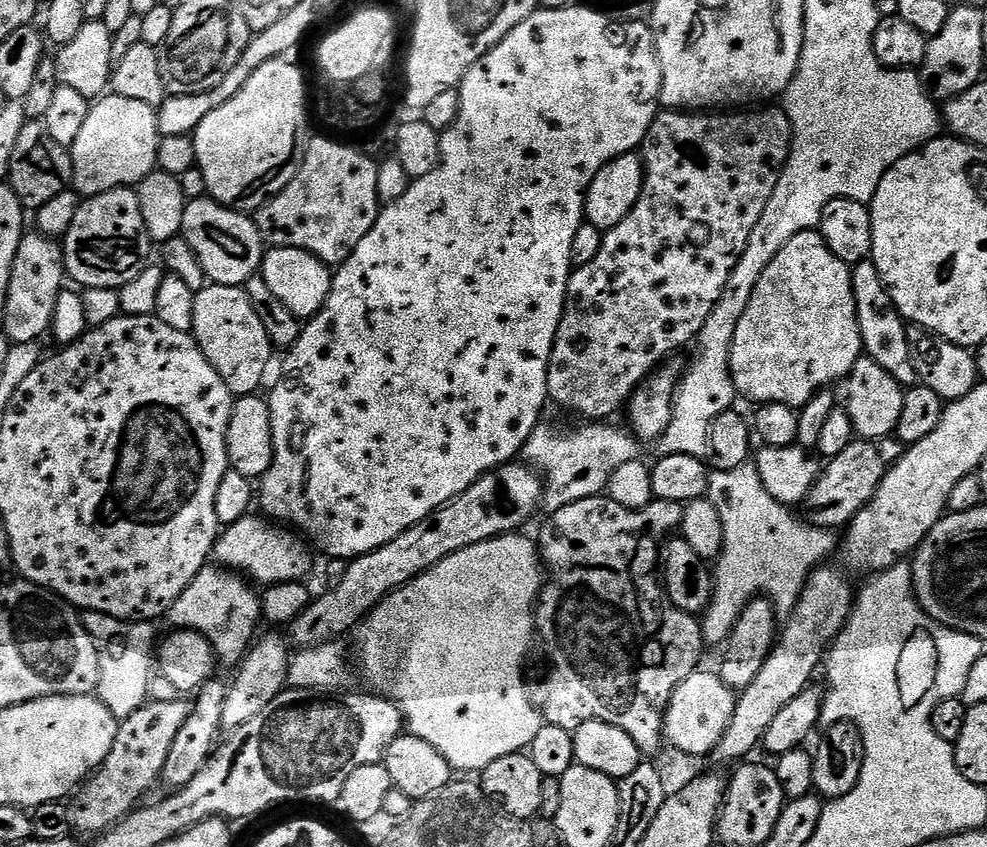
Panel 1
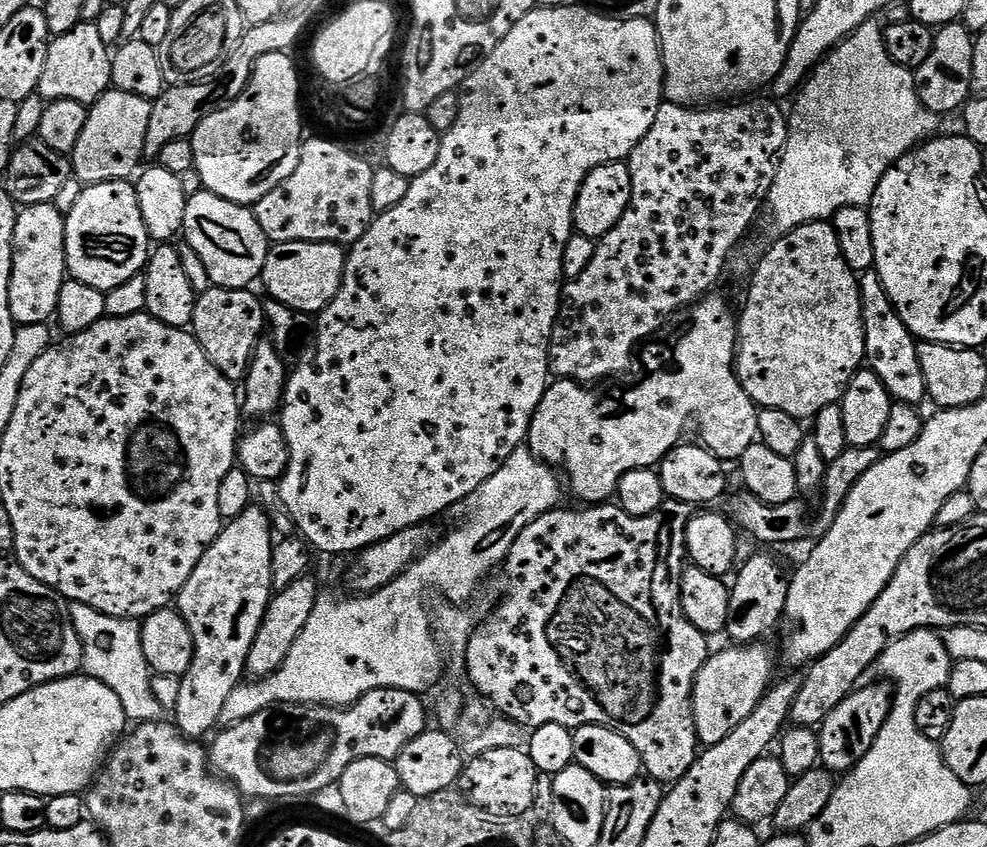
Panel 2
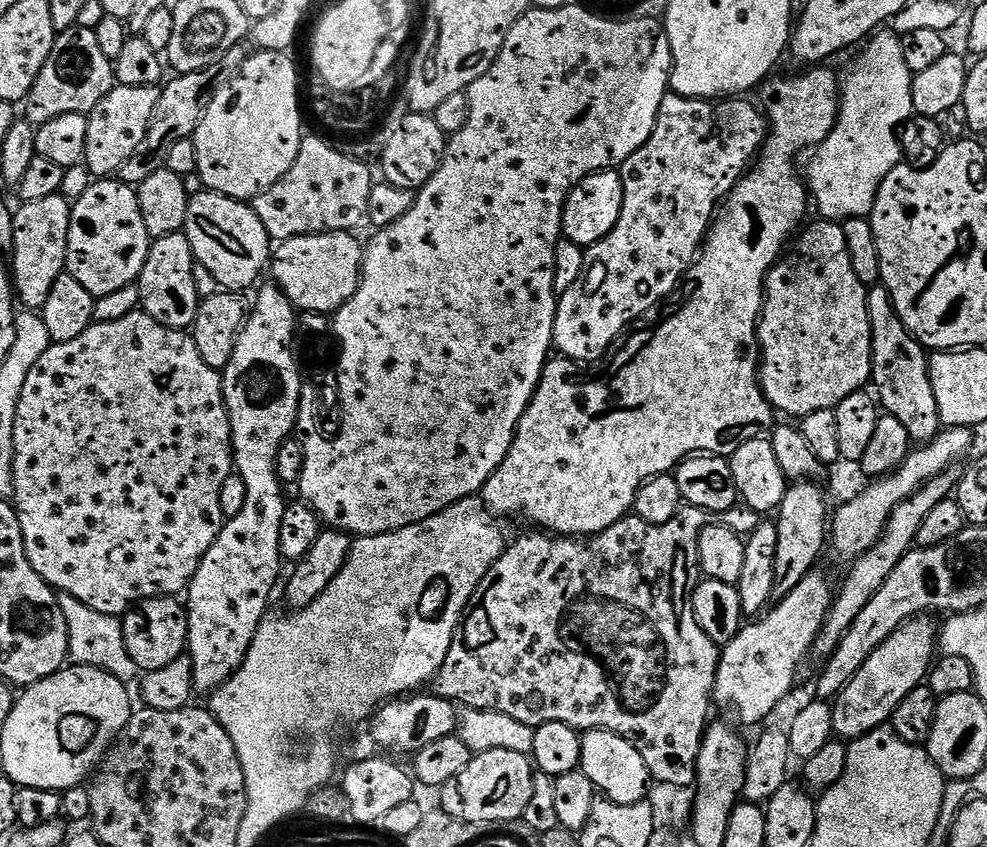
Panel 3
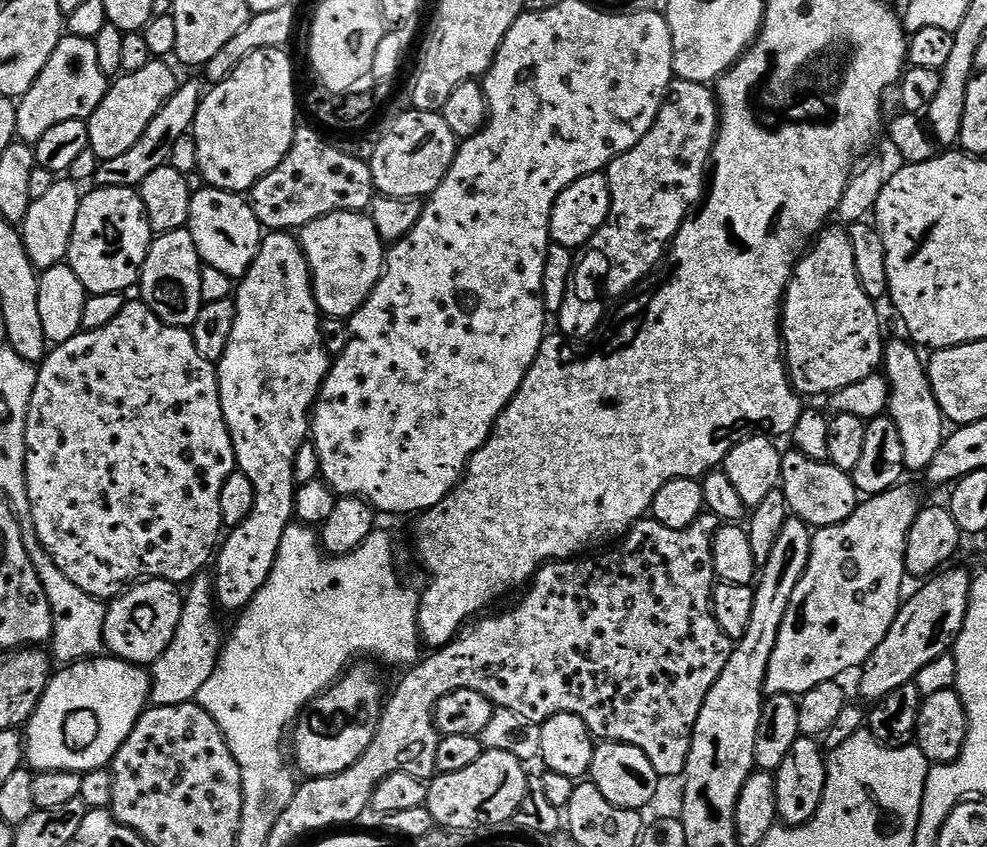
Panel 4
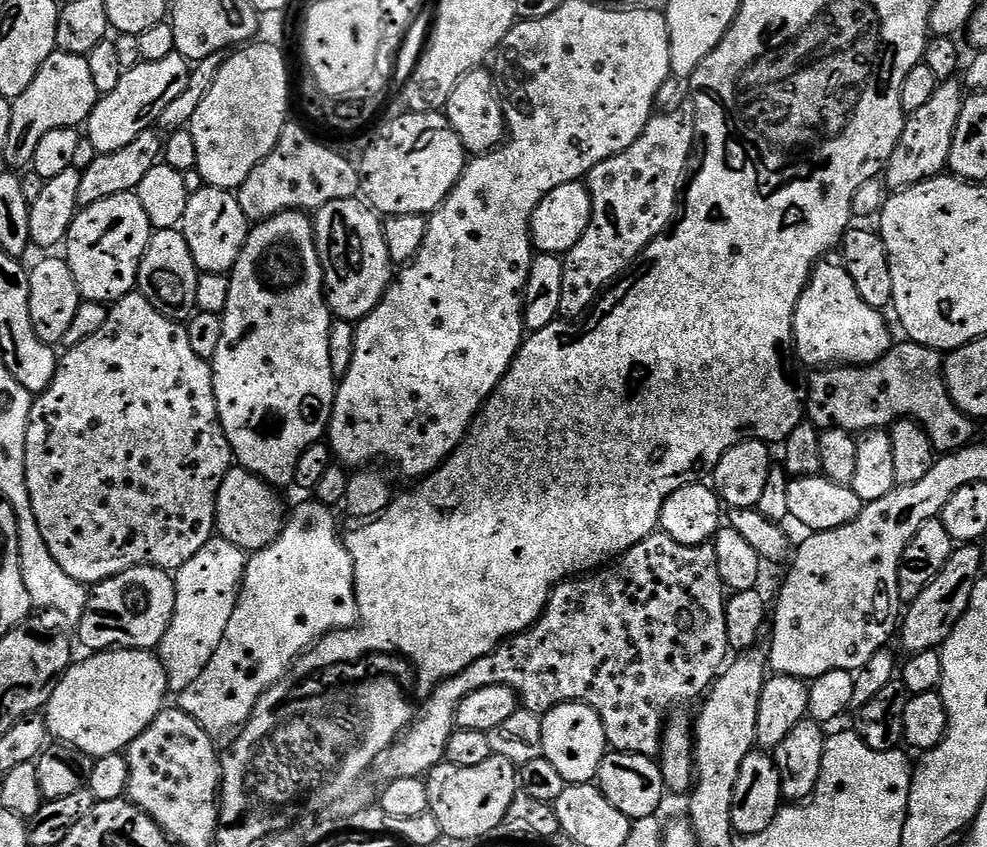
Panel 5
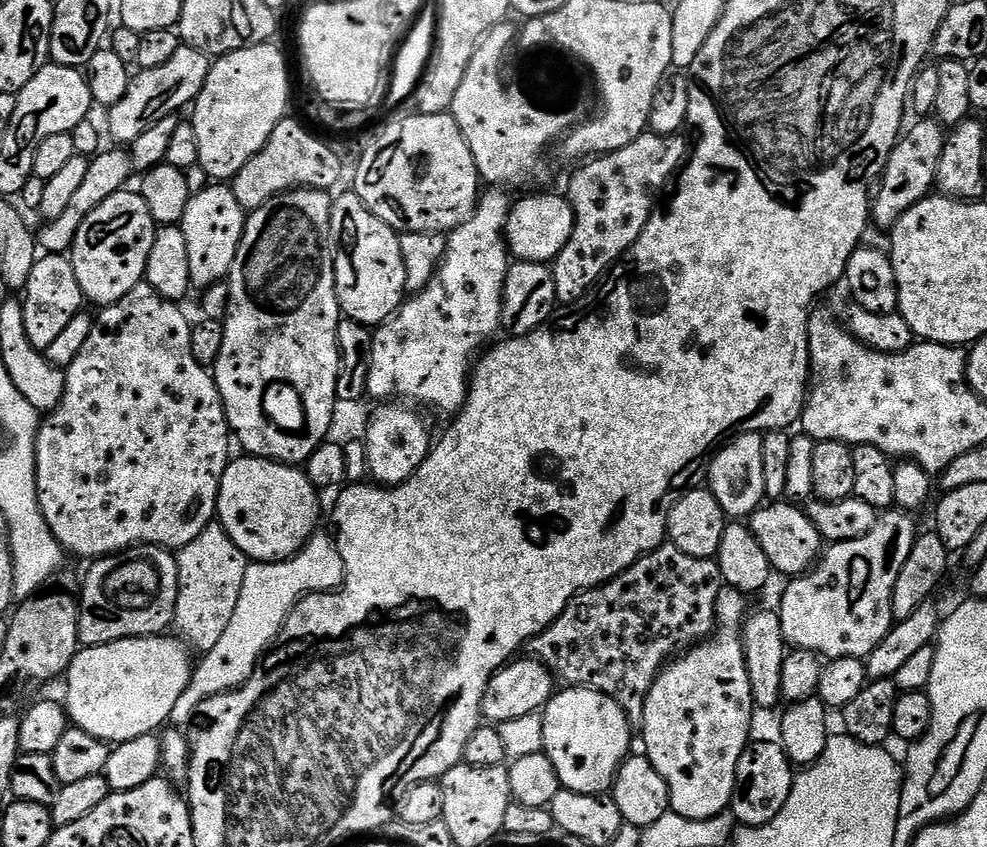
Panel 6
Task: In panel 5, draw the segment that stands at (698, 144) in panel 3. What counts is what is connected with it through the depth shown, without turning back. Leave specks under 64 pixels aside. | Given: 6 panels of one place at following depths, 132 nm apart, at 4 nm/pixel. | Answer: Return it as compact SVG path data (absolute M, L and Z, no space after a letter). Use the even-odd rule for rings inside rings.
M688 106L676 108L661 116L653 115L634 146L606 158L606 162L598 162L588 172L586 183L592 196L592 217L586 234L563 257L561 317L583 317L601 293L643 256L649 242L668 231L678 216L684 171L695 144L697 147L695 111Z

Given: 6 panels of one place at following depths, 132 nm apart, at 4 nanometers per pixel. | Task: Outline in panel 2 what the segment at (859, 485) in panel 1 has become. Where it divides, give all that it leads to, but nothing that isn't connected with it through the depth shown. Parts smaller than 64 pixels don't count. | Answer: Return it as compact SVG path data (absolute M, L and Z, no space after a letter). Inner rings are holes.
M879 447L848 448L838 458L830 461L824 475L822 495L819 497L819 499L821 498L820 513L813 520L811 514L808 513L807 506L802 502L803 499L797 498L781 504L763 504L754 493L747 490L739 490L740 492L736 493L733 491L727 497L729 500L726 515L737 529L743 533L744 531L749 532L754 539L762 543L760 544L762 546L768 546L764 544L792 544L795 540L809 539L808 541L811 541L813 538L822 537L830 530L834 518L842 510L842 506L846 502L850 490L858 482L858 478L862 478L862 474L866 474L866 470L870 470L870 466L877 464L881 458L882 453Z

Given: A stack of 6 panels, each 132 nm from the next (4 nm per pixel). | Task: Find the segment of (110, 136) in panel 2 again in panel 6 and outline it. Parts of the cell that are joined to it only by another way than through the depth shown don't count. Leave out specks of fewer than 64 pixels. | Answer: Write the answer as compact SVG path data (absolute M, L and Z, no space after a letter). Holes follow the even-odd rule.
M181 46L162 66L137 71L129 79L126 94L122 94L122 102L107 109L108 132L116 139L113 141L120 146L130 146L138 134L146 134L146 130L162 122L162 118L177 115L181 111L179 108L187 109L202 90L209 67L210 57L204 52Z

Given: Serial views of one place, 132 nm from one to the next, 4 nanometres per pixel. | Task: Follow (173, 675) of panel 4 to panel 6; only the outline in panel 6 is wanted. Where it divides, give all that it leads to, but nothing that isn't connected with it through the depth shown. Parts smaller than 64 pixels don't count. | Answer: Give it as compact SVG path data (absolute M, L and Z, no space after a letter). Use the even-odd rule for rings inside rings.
M218 522L210 523L194 542L175 553L178 566L178 602L174 628L179 639L189 649L203 654L214 650L214 645L222 639L222 633L238 606L238 594L242 594L242 582L246 578L249 559L226 534Z

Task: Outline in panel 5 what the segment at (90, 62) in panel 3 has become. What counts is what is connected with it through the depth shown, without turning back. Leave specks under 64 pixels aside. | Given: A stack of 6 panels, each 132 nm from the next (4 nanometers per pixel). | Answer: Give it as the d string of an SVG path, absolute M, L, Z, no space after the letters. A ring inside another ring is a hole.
M59 50L50 54L46 62L34 74L34 82L18 94L18 98L12 101L14 118L10 125L10 139L6 145L6 154L2 157L3 163L12 170L24 170L34 161L34 150L38 150L38 142L42 142L45 134L50 134L50 130L62 130L63 128L80 128L88 119L88 115L94 110L97 100L102 93L94 86L94 74L90 74L90 62L87 56L70 54Z

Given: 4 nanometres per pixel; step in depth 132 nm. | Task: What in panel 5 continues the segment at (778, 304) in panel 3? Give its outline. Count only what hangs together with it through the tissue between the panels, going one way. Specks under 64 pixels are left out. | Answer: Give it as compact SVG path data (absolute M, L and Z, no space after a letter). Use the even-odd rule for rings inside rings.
M829 254L813 268L802 298L798 298L792 327L795 355L800 355L801 362L809 364L812 370L875 364L894 347L884 315L858 294L858 286L854 286L854 278L850 278L841 257Z

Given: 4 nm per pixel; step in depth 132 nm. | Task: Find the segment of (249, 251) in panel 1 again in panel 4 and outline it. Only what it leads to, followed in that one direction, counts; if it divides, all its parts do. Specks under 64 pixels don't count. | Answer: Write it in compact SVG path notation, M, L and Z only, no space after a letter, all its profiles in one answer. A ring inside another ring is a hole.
M206 186L192 193L187 230L194 238L201 261L233 278L245 276L260 249L262 229L251 203L243 195Z

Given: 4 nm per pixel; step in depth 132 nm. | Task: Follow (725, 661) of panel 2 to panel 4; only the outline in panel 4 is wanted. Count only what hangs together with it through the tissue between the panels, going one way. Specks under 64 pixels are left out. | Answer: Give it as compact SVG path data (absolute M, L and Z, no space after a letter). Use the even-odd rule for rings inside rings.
M897 486L880 496L865 499L853 516L838 526L826 526L813 531L810 562L798 586L794 586L786 618L782 618L778 642L770 654L770 666L764 683L764 691L768 696L799 698L814 690L814 686L822 686L822 682L839 681L843 672L851 668L863 669L865 662L886 638L894 618L900 612L900 591L906 581L906 542L910 526L922 507L915 490L904 487Z

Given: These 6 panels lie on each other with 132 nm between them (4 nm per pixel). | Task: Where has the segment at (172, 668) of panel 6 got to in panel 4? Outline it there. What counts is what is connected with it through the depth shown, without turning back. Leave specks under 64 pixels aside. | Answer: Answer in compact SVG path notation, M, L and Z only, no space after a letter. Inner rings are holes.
M96 658L61 667L48 682L36 713L26 725L26 764L36 772L93 772L108 768L122 742L134 730L138 718L149 707L152 681L141 665L115 658Z

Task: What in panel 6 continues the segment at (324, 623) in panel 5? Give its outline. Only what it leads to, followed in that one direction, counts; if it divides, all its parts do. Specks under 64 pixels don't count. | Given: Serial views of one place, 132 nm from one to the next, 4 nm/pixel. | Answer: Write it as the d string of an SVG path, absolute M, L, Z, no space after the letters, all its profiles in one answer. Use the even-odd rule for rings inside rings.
M317 534L308 539L301 552L288 560L276 560L273 564L249 563L246 578L242 582L242 594L238 594L238 606L222 639L214 650L203 653L192 669L192 677L182 690L182 698L174 705L171 727L184 730L196 717L196 707L206 698L241 688L256 669L261 656L273 647L272 639L281 635L286 618L301 596L314 592L331 592L344 583L344 563L331 535Z

